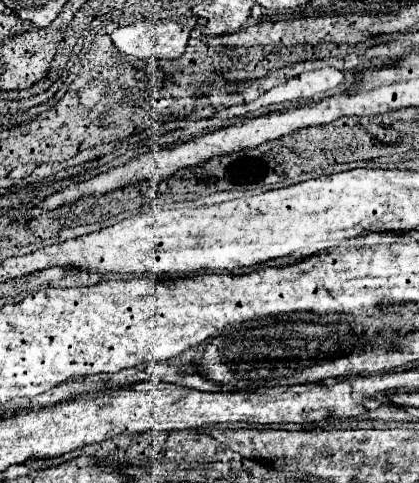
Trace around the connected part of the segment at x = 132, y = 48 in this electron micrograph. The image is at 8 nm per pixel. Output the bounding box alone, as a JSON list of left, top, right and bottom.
[111,17,191,59]

